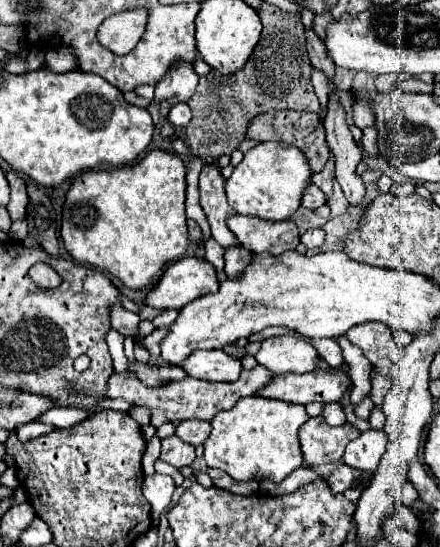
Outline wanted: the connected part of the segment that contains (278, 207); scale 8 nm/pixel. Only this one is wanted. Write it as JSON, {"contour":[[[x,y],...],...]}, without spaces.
{"contour":[[[258,143],[252,147],[240,165],[234,167],[232,177],[226,181],[228,203],[240,215],[254,215],[268,221],[286,221],[302,201],[304,189],[310,185],[312,169],[306,155],[292,145],[284,143]]]}

